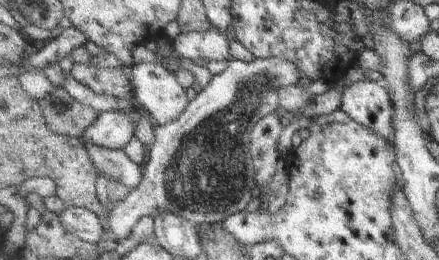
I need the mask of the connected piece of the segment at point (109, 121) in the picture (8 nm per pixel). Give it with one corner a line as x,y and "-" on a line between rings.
136,108
131,115
121,112
102,113
98,120
85,130
82,140
100,148
124,150
129,140
135,136
138,119

